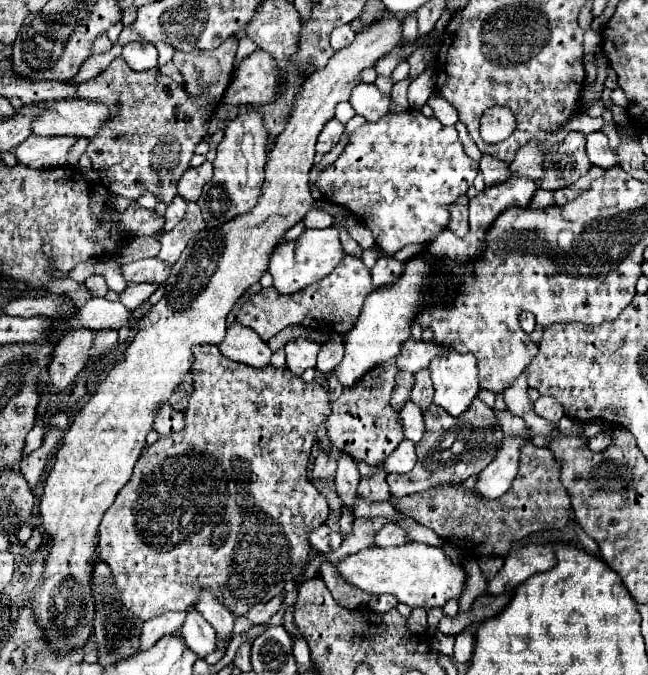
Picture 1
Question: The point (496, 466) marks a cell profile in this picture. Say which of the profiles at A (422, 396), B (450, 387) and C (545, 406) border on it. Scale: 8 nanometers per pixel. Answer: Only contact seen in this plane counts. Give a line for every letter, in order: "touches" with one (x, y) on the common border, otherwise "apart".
A: apart
B: apart
C: apart

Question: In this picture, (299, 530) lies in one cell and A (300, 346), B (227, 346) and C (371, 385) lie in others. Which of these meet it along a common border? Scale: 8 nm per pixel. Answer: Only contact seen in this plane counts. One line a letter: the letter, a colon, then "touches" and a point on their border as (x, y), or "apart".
A: touches (291, 371)
B: touches (239, 361)
C: touches (330, 411)

